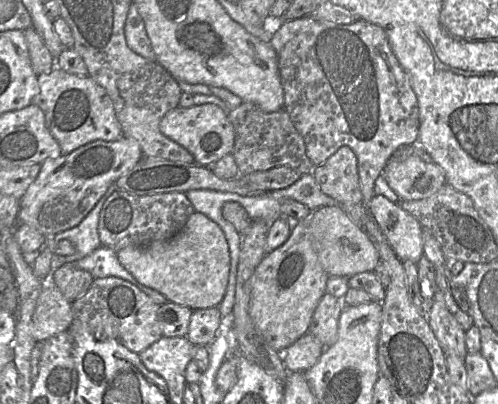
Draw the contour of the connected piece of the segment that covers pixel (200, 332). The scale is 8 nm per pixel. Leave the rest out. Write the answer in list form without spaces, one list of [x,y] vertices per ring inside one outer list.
[[[218,307],[194,310],[186,337],[195,346],[208,345],[219,334],[220,321]]]

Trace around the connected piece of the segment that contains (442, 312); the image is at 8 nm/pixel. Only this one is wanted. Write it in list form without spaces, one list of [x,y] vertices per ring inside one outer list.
[[[438,289],[430,311],[425,314],[437,340],[447,354],[455,354],[463,359],[467,355],[465,330],[447,309],[443,293]]]

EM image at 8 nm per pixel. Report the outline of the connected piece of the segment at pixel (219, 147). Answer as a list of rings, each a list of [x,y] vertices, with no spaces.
[[[199,105],[189,108],[177,107],[168,112],[160,121],[159,129],[167,138],[189,151],[196,164],[210,167],[226,155],[231,155],[235,132],[225,111],[216,105]]]

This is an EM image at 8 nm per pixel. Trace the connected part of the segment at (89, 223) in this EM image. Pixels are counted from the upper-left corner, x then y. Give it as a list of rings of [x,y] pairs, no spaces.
[[[112,184],[104,195],[99,199],[87,216],[75,227],[57,233],[53,236],[55,241],[69,240],[75,246],[75,253],[70,257],[77,261],[90,255],[102,246],[98,234],[98,221],[102,206],[118,188]]]

